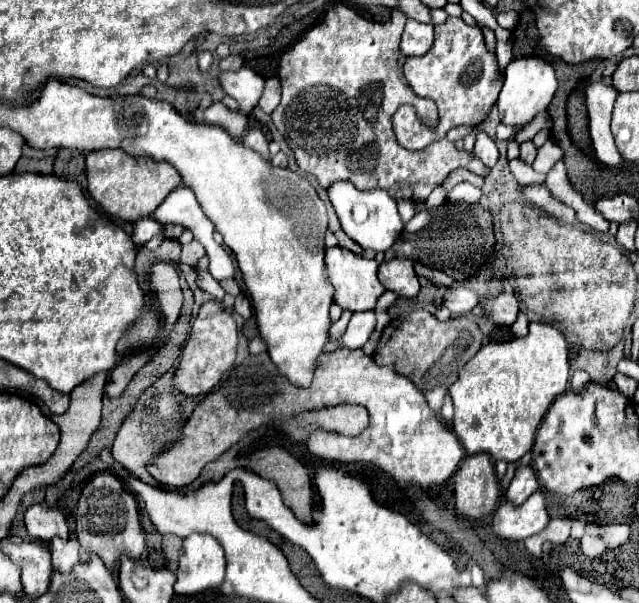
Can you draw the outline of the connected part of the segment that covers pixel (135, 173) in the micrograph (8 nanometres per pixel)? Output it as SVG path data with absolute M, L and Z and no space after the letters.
M98 150L90 152L86 156L86 180L88 180L88 192L90 196L112 216L120 216L120 220L133 223L140 217L151 215L162 202L164 198L180 186L180 174L176 172L174 166L166 162L156 162L146 156L128 156L122 150Z

